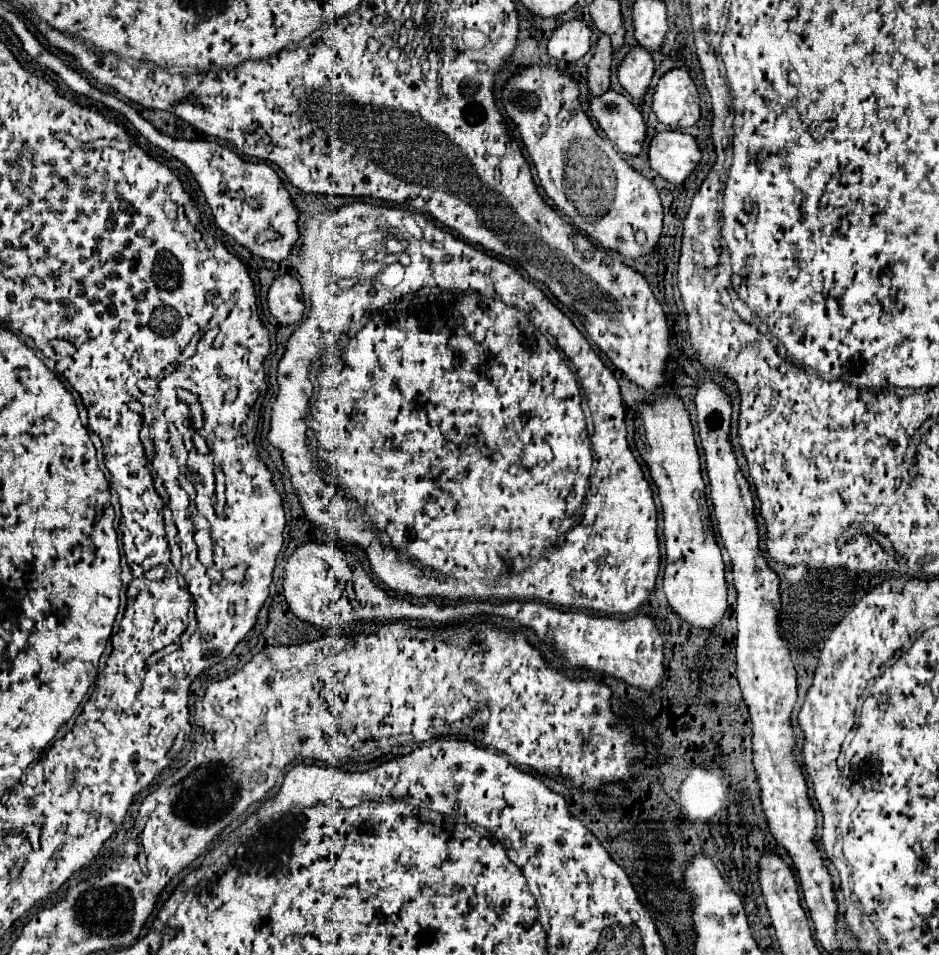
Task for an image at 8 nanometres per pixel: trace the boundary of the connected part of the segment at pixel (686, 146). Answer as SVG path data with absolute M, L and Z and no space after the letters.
M669 130L655 134L649 146L649 162L667 182L681 184L699 164L701 150L691 134Z

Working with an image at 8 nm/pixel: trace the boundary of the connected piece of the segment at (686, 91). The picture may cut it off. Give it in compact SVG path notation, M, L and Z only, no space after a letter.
M673 68L663 74L657 84L653 112L659 122L671 128L689 128L695 126L701 116L699 102L699 92L689 72L685 68Z

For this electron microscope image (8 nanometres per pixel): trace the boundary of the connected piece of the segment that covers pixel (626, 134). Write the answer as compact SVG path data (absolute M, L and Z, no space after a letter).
M609 90L603 96L591 96L591 116L595 116L605 136L623 152L637 156L647 136L647 124L641 112L619 92Z

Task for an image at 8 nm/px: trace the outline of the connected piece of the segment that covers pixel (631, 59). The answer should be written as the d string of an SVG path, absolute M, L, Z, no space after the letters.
M635 46L629 50L629 54L619 66L619 82L631 98L641 100L651 86L653 72L655 72L655 66L653 66L651 54Z

